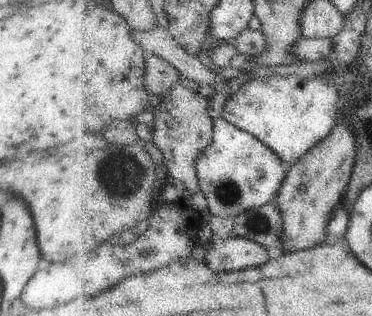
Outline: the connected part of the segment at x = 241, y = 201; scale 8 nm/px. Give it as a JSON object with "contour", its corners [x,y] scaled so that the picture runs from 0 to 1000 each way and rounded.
{"contour":[[[608,370],[578,377],[578,456],[546,487],[535,509],[535,566],[548,617],[562,642],[567,671],[591,690],[629,684],[634,693],[677,661],[699,661],[750,627],[772,573],[780,538],[772,519],[718,449],[699,443],[694,430],[648,408]]]}

